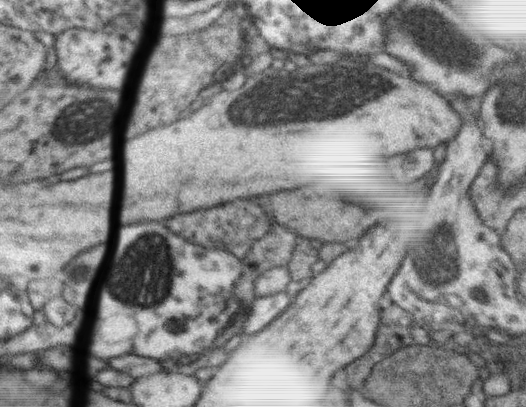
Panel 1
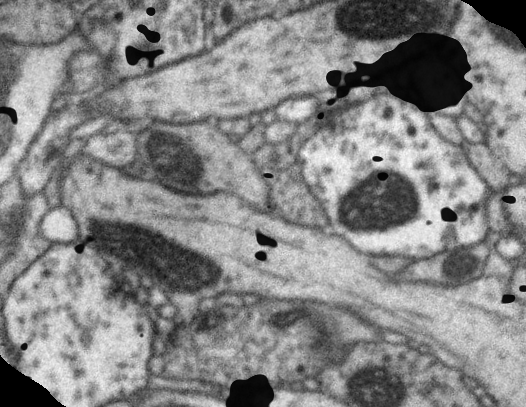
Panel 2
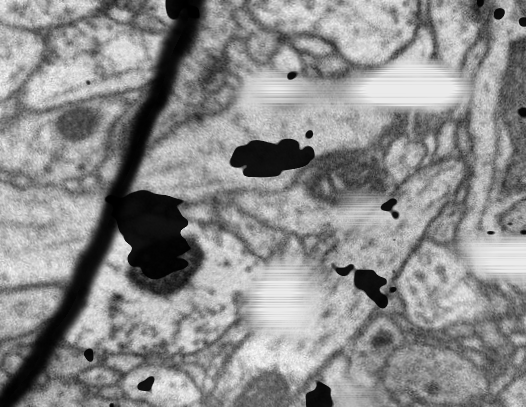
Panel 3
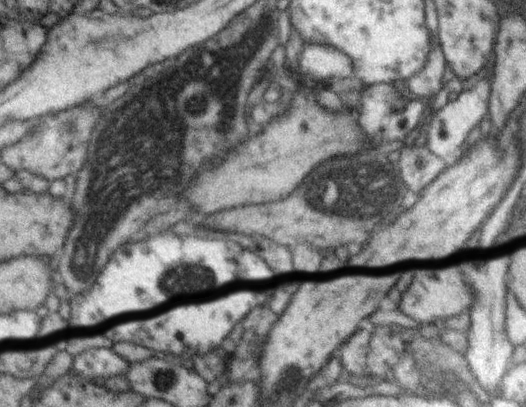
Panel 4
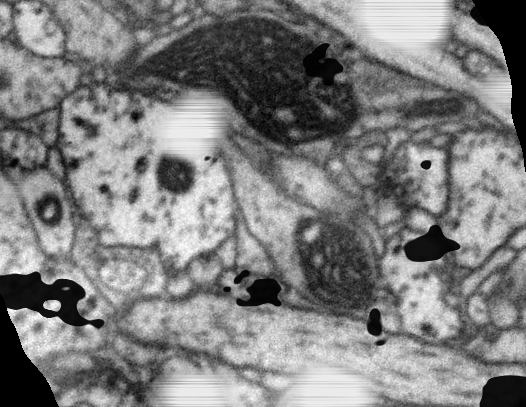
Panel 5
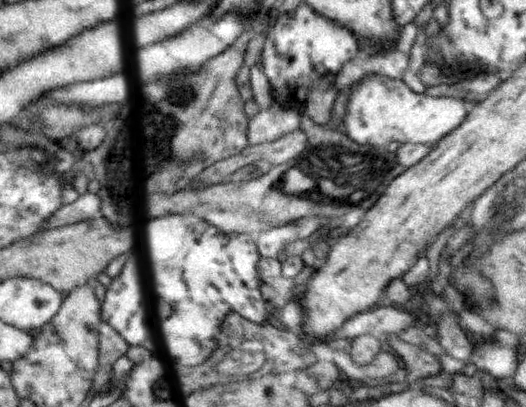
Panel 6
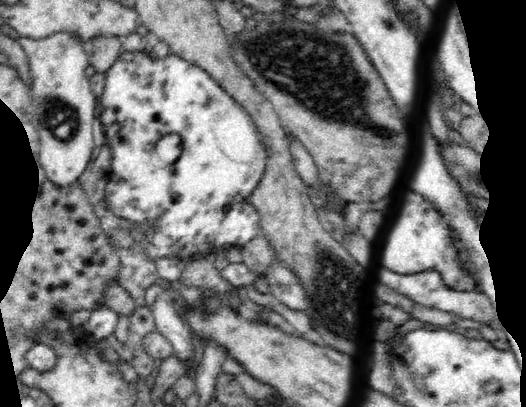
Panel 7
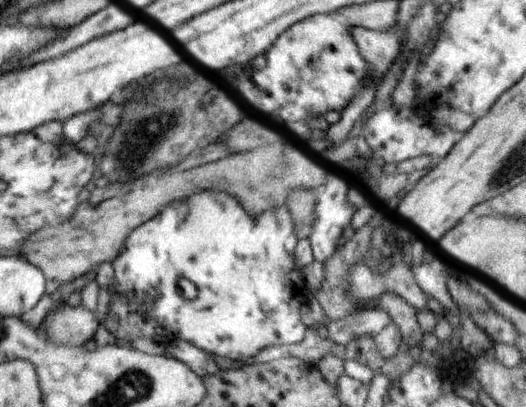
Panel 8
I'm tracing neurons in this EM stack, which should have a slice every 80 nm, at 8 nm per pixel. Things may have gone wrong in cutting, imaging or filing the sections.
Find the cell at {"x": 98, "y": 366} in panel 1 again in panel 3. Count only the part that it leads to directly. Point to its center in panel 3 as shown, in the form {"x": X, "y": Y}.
{"x": 62, "y": 363}

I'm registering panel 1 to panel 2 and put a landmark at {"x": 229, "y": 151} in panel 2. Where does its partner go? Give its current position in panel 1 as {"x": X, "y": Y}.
{"x": 313, "y": 227}

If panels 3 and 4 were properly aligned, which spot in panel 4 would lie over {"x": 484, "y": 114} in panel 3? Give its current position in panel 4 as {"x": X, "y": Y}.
{"x": 503, "y": 129}

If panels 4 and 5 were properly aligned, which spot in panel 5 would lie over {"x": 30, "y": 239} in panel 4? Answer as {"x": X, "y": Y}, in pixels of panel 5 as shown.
{"x": 124, "y": 13}

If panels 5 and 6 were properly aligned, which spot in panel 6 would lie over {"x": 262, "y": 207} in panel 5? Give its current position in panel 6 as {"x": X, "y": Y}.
{"x": 241, "y": 210}

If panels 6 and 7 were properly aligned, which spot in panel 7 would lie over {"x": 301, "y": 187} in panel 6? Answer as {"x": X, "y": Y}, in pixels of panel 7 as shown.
{"x": 318, "y": 263}

